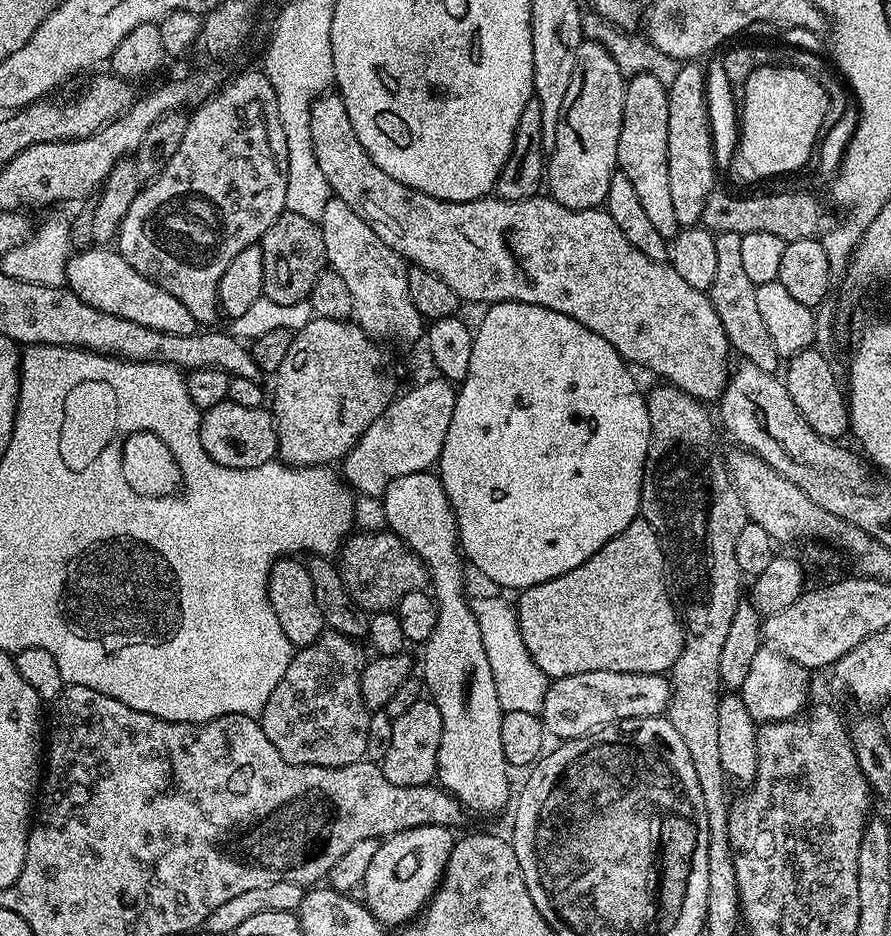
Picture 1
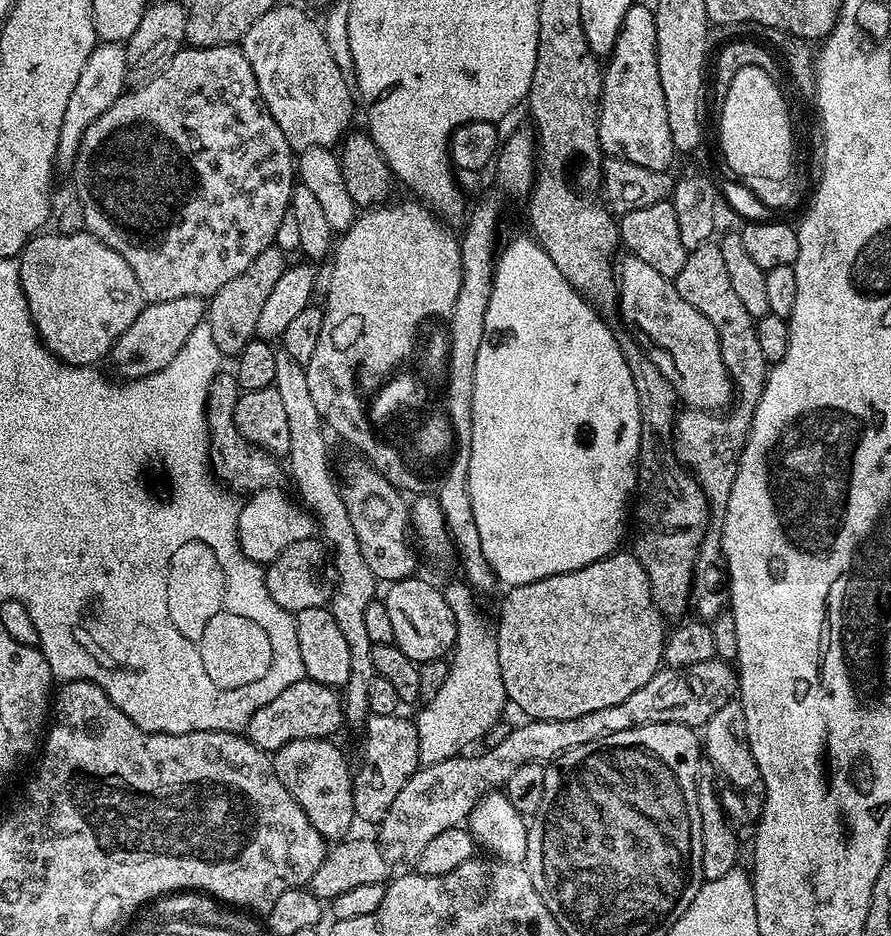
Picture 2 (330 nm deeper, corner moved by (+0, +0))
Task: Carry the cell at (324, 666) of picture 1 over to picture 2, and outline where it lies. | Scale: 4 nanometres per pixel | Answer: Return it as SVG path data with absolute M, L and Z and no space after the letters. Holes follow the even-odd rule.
M331 739L291 740L271 753L274 774L282 786L302 806L310 826L322 834L325 842L339 842L349 835L356 820L352 801L353 769L348 769L348 760L338 745Z

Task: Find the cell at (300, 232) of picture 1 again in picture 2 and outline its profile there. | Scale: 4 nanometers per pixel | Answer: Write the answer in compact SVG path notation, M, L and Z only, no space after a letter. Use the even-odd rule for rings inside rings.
M278 247L267 248L238 274L238 278L230 278L222 290L218 290L206 304L206 322L210 326L210 334L214 334L214 342L218 346L221 357L235 358L240 351L256 336L258 317L262 315L262 306L266 306L266 298L282 278L286 267L286 254Z

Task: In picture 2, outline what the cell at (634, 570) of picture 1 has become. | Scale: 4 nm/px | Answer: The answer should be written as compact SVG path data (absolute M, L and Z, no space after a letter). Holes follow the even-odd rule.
M617 550L611 556L602 558L585 568L573 572L563 572L557 576L547 576L538 582L518 584L507 589L504 601L500 604L500 621L494 624L494 635L498 646L498 666L502 670L504 694L525 712L525 717L534 720L561 720L562 718L578 718L582 714L591 714L594 710L603 710L606 706L618 706L618 702L626 702L638 686L646 686L656 672L661 671L664 664L664 642L666 639L665 617L660 615L652 600L652 587L648 581L642 562L631 552Z

